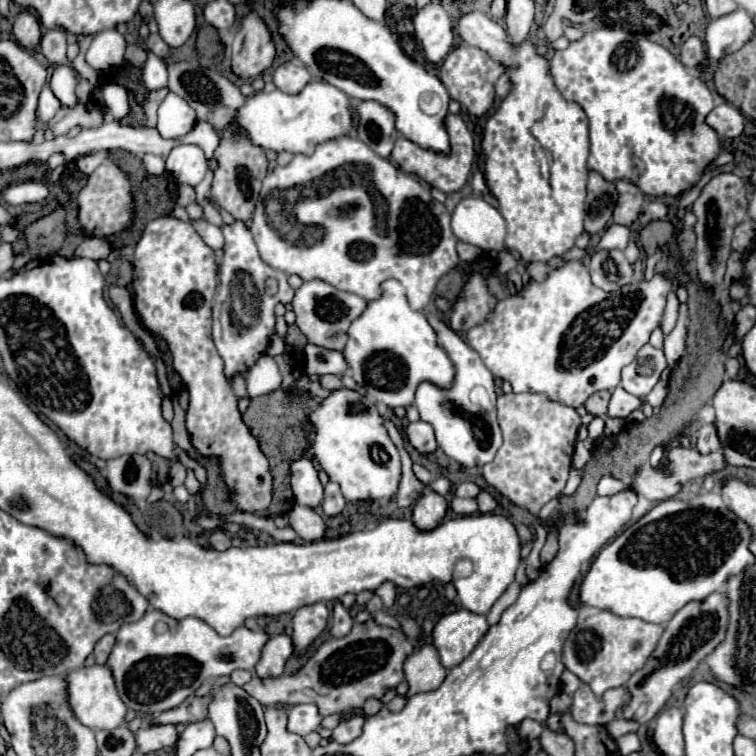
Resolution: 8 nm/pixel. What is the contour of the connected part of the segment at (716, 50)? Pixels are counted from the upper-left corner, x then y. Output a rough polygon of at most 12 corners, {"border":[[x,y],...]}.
{"border":[[743,8],[711,20],[709,60],[739,50],[753,36]]}

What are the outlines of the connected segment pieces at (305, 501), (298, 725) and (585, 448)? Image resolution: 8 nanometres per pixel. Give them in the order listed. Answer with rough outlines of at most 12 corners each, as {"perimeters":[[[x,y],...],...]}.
{"perimeters":[[[309,458],[291,462],[295,504],[319,506],[323,486]],[[295,704],[289,710],[287,730],[307,736],[321,724],[313,704]],[[577,442],[573,468],[581,470],[591,458],[593,442]]]}

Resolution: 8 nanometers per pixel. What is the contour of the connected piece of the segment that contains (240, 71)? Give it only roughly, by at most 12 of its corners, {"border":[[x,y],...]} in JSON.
{"border":[[257,12],[233,40],[233,72],[255,78],[273,64],[275,42]]}

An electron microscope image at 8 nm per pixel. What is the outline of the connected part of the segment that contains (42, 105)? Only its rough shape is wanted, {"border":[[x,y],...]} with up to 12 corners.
{"border":[[47,84],[39,96],[39,124],[59,112],[61,102]]}

